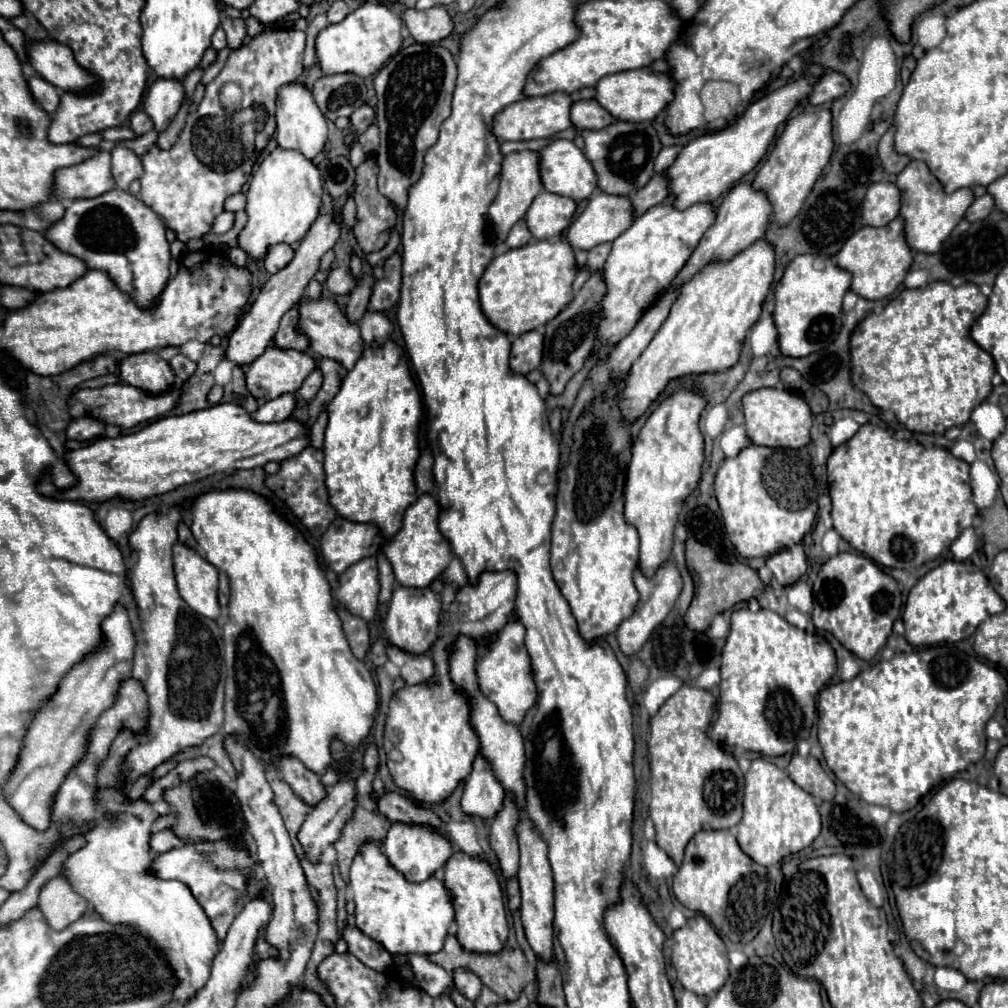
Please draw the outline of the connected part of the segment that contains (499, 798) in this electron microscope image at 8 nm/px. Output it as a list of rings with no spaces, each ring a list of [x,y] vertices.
[[[475,756],[471,774],[465,782],[463,790],[463,812],[469,816],[479,816],[483,820],[491,820],[503,804],[505,792],[499,780],[495,780],[495,772],[491,772],[491,764],[483,760],[483,756]]]

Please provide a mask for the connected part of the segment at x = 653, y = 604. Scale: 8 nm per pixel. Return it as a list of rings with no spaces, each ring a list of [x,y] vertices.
[[[673,562],[663,564],[657,570],[655,578],[645,578],[639,572],[639,568],[635,570],[635,576],[633,578],[635,578],[635,586],[637,586],[637,592],[639,592],[639,604],[637,604],[633,616],[627,618],[627,620],[623,620],[619,624],[619,628],[617,628],[617,632],[615,632],[617,634],[619,648],[621,648],[621,652],[625,656],[635,656],[643,648],[643,644],[647,642],[647,638],[651,636],[651,632],[655,630],[655,626],[661,624],[665,620],[665,616],[671,612],[671,608],[673,608],[673,604],[675,604],[681,588],[683,588],[683,580],[681,580],[679,570],[675,568]]]

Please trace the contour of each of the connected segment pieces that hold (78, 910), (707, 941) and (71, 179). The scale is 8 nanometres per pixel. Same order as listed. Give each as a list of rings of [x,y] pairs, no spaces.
[[[57,876],[43,886],[39,896],[39,910],[51,928],[63,930],[79,920],[79,916],[89,910],[89,904],[71,888],[63,876]]]
[[[697,914],[687,920],[687,924],[673,932],[673,954],[671,962],[677,972],[677,980],[683,984],[683,988],[699,994],[699,996],[711,996],[715,994],[729,976],[729,958],[727,948],[721,936],[715,932],[711,922]]]
[[[99,152],[97,156],[81,164],[61,168],[55,174],[55,194],[59,198],[95,198],[113,188],[115,180],[111,180],[109,152]]]

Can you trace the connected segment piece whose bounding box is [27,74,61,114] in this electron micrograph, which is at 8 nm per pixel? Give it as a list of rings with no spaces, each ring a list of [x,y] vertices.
[[[31,76],[29,80],[27,80],[27,84],[29,84],[29,90],[31,90],[31,94],[33,94],[33,98],[37,100],[37,104],[45,110],[45,112],[49,112],[49,114],[55,114],[55,108],[59,106],[59,92],[57,92],[57,88],[51,84],[51,82],[47,82],[47,80],[43,80],[41,76]]]

